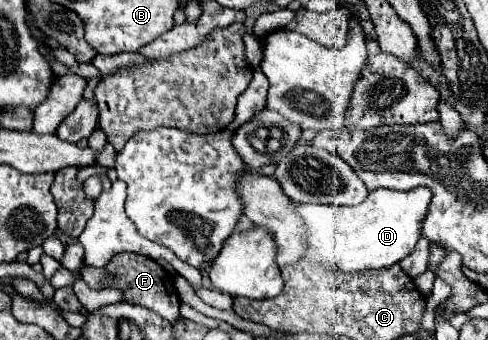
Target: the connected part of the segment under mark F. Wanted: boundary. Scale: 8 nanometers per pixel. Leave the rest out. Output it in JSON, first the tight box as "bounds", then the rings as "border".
{"bounds":[82,252,180,322],"border":[[[124,252],[124,254],[116,254],[108,266],[104,268],[86,268],[82,270],[82,280],[94,288],[94,290],[100,290],[98,286],[98,278],[104,274],[104,272],[112,272],[116,274],[116,282],[114,282],[114,288],[120,288],[126,296],[126,302],[132,302],[132,304],[140,304],[140,306],[146,306],[154,312],[158,312],[162,318],[170,320],[170,322],[176,322],[178,320],[178,306],[180,306],[180,300],[178,300],[178,294],[174,290],[174,284],[172,284],[172,276],[152,258],[146,258],[142,254],[130,254],[130,252]]]}

